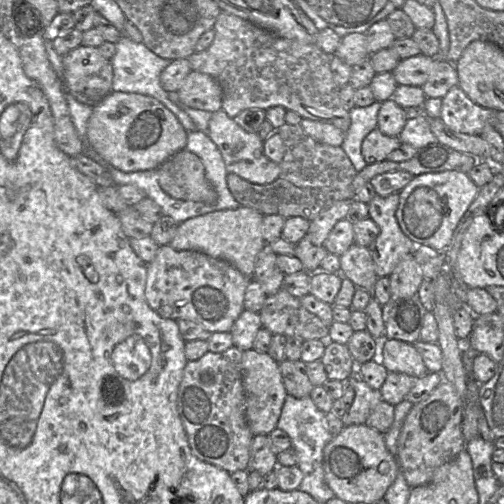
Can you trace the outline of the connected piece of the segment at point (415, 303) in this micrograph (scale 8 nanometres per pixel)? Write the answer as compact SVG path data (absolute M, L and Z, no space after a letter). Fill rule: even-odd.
M418 295L399 300L389 300L383 305L385 337L414 344L420 339L424 317L428 311Z

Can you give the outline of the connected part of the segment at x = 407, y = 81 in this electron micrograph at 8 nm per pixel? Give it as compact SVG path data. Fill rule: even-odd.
M420 53L401 59L392 74L398 84L422 87L432 71L434 58Z

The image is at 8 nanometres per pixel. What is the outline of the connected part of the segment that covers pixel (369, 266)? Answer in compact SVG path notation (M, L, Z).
M354 243L339 259L342 277L348 278L357 288L365 289L372 294L378 276L369 248Z

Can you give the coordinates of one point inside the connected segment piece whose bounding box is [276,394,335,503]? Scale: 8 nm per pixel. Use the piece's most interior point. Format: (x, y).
(305, 424)

